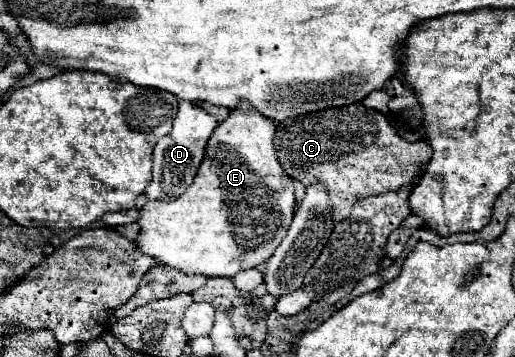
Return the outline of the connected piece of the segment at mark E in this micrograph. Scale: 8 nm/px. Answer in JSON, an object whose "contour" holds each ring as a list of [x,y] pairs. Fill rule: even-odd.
{"contour":[[[241,101],[241,105],[237,109],[231,109],[231,113],[227,115],[227,119],[223,123],[217,125],[217,129],[213,131],[211,139],[207,141],[207,153],[203,157],[203,163],[195,175],[195,181],[185,189],[183,195],[175,197],[175,199],[169,199],[169,201],[147,201],[141,209],[139,209],[139,235],[135,239],[135,245],[149,257],[155,259],[155,263],[159,265],[165,265],[165,267],[171,267],[171,269],[177,269],[177,271],[183,271],[187,275],[195,275],[195,273],[201,273],[201,275],[207,275],[207,277],[235,277],[239,271],[243,269],[251,269],[251,267],[257,267],[261,263],[265,263],[273,251],[279,247],[279,243],[283,241],[291,221],[293,221],[293,211],[295,211],[295,197],[293,197],[293,181],[285,175],[285,171],[281,169],[279,161],[277,161],[277,155],[275,155],[275,147],[273,147],[273,133],[275,133],[275,123],[269,119],[269,117],[261,117],[259,111],[255,111],[255,107],[251,107],[249,103]]]}

